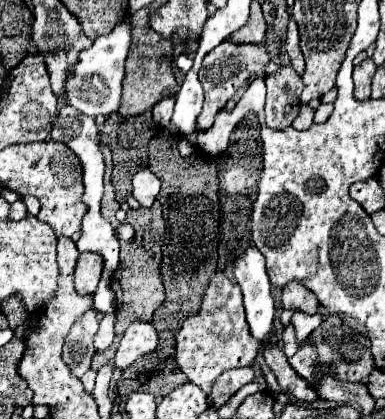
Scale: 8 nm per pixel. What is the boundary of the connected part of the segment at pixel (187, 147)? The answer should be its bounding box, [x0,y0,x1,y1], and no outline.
[178,42,270,158]

